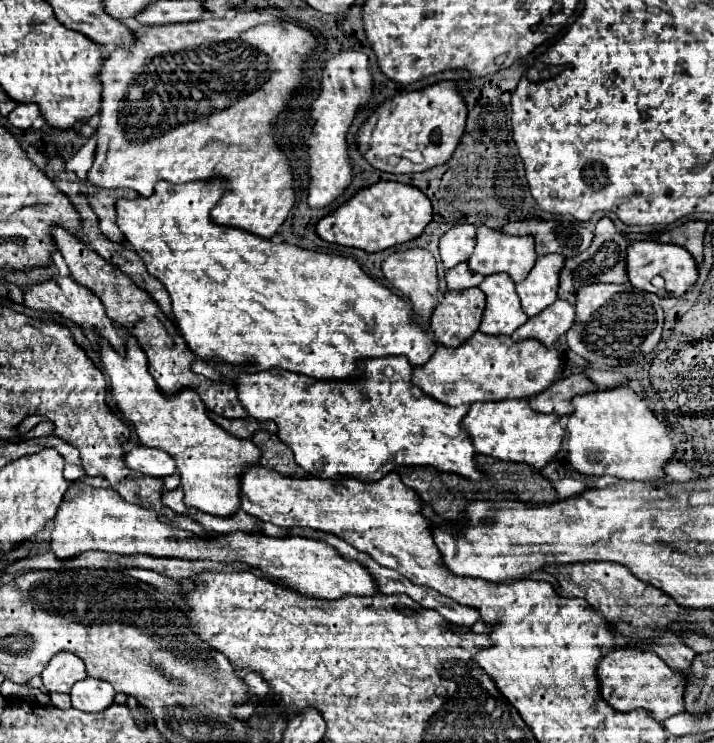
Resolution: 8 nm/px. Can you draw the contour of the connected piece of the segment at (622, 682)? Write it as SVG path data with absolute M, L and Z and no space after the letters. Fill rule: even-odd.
M616 648L608 652L596 668L600 696L620 712L630 712L636 708L648 710L658 722L684 710L684 678L666 666L654 652L640 648Z

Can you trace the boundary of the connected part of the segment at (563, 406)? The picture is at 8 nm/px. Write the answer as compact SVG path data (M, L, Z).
M586 374L568 376L564 380L554 382L552 388L544 390L542 394L530 398L530 406L544 414L558 414L558 416L570 416L574 412L572 398L588 392L596 392L598 388Z

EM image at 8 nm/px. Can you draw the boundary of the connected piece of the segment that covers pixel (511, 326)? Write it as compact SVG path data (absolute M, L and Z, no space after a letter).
M492 274L482 280L478 286L486 296L486 308L482 314L480 332L492 336L510 336L516 328L520 328L528 316L520 306L520 298L516 294L514 282L506 274Z

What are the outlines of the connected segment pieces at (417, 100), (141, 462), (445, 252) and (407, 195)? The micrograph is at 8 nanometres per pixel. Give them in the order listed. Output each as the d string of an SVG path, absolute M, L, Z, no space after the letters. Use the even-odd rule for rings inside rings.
M438 82L426 86L418 92L398 94L378 104L372 116L358 128L356 146L364 160L382 172L392 174L410 174L424 172L432 166L444 164L460 144L466 126L466 104L454 82ZM404 150L420 150L424 160L420 164L406 162L402 158Z
M148 446L130 450L126 454L126 466L134 472L140 472L144 476L156 476L156 478L166 478L176 470L174 458L170 458L162 450L154 450Z
M462 224L452 226L442 238L440 238L440 256L444 268L454 268L460 262L466 262L468 256L474 252L476 244L476 226Z
M378 182L358 190L348 202L324 216L316 224L316 232L326 242L336 242L366 252L380 252L418 238L430 220L432 204L418 188L402 182Z

